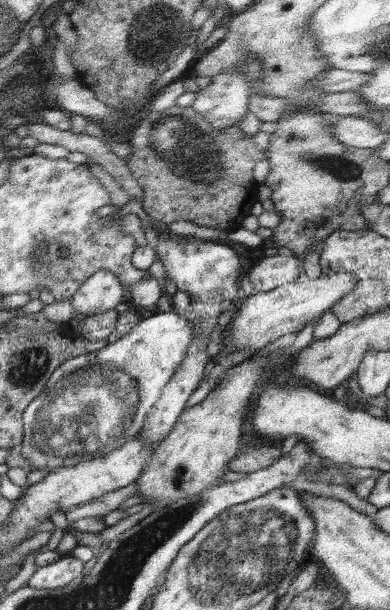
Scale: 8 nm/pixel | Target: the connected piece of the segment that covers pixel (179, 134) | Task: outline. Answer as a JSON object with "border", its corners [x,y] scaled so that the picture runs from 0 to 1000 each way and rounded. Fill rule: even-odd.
{"border":[[[456,170],[410,184],[385,184],[344,211],[328,233],[344,246],[328,269],[364,308],[362,333],[374,351],[428,369],[454,361],[485,361],[508,370],[562,374],[574,380],[621,374],[621,362],[641,354],[641,341],[656,331],[656,321],[646,318],[662,318],[662,302],[646,292],[646,279],[662,262],[685,259],[679,239],[667,249],[641,221],[610,207],[554,211],[500,177]]]}

